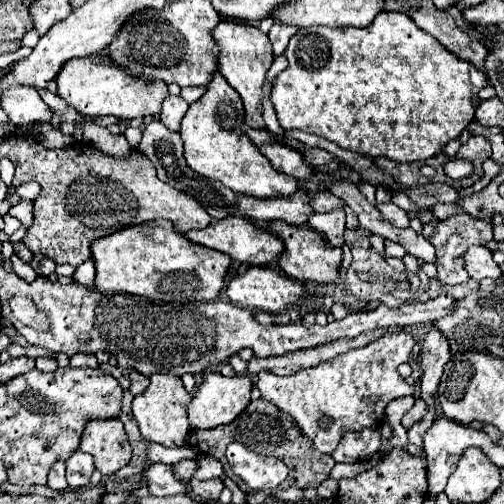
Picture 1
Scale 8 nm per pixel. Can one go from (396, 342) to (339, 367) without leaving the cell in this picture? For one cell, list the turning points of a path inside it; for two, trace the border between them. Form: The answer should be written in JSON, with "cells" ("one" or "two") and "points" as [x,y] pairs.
{"cells":"one","points":[[372,358],[352,360]]}

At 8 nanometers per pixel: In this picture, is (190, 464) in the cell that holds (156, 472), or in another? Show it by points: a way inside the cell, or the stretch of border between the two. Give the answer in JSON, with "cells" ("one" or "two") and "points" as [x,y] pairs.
{"cells":"two","points":[[171,466],[173,473],[184,484],[188,484]]}

